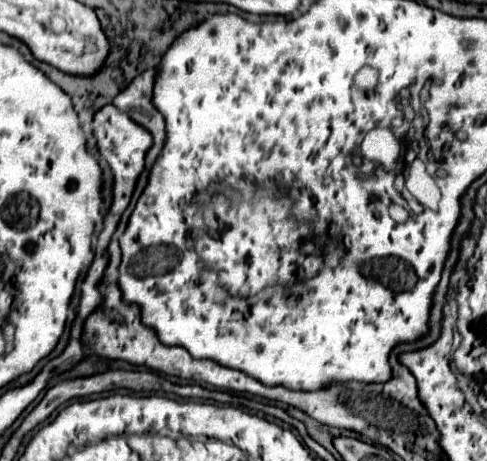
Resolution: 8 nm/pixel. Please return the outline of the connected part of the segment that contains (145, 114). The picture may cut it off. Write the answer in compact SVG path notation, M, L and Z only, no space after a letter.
M144 70L144 74L136 76L114 100L112 104L128 114L136 124L144 126L152 134L152 146L146 154L146 166L150 168L164 144L164 118L152 104L152 86L154 86L154 70Z

